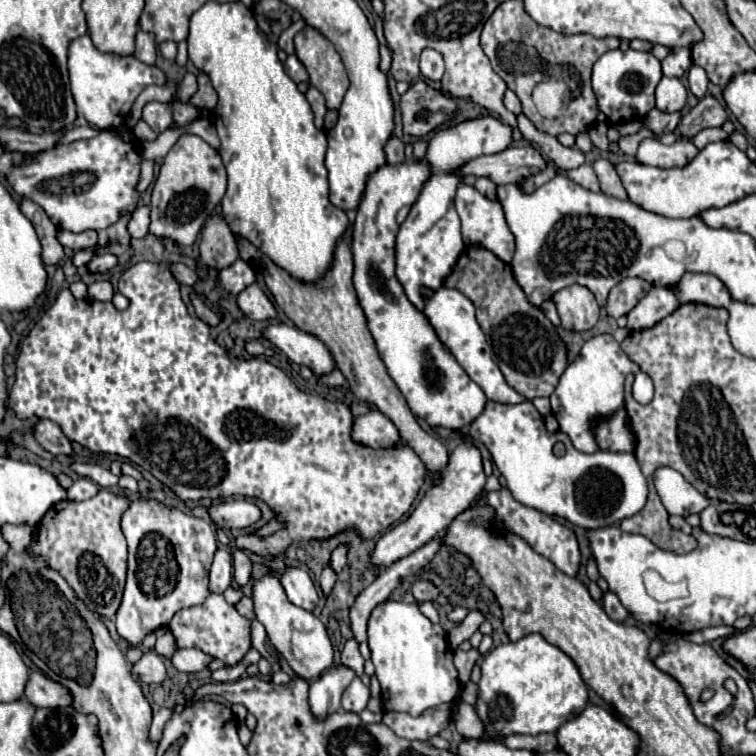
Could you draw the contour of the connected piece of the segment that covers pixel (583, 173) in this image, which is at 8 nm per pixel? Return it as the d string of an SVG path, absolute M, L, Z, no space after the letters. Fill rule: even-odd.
M578 168L578 170L568 170L568 172L564 172L568 178L572 178L576 184L580 184L580 186L584 186L584 188L588 188L588 190L592 190L592 192L598 192L600 190L600 184L598 184L598 180L596 180L596 176L594 176L594 170L592 168Z

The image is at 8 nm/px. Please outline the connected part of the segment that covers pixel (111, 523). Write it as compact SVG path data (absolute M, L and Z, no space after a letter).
M104 488L94 498L84 502L62 500L44 514L44 518L38 524L38 538L32 544L32 554L36 554L40 560L56 568L76 590L76 594L86 602L86 606L92 612L98 612L100 616L106 616L106 618L112 618L116 614L122 600L124 580L126 580L126 540L120 530L120 518L126 508L128 508L128 498L124 494L116 496Z

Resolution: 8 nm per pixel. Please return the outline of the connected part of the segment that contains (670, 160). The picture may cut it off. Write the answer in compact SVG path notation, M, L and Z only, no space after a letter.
M642 140L636 160L640 164L656 166L656 168L674 168L674 166L686 166L694 156L698 154L692 140L676 140L670 146L660 144L658 140Z

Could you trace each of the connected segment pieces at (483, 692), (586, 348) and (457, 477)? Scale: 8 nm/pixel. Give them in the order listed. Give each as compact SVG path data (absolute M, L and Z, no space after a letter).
M540 634L508 642L490 650L482 660L478 702L474 710L484 724L484 740L504 740L512 734L538 736L556 732L562 722L572 720L588 704L588 688L574 662Z
M610 334L590 338L582 346L574 362L568 364L568 368L560 376L554 394L550 396L550 404L552 414L560 424L560 430L570 436L576 450L586 454L600 450L596 444L594 426L598 424L598 420L608 418L620 408L624 408L624 378L636 370L638 366L628 360L628 356L622 352L618 342Z
M470 442L460 444L452 454L450 460L446 464L446 468L442 470L440 478L436 480L436 484L432 484L432 488L426 492L426 496L420 500L420 504L416 506L416 510L408 516L406 522L398 524L396 528L392 528L390 532L386 532L378 542L376 542L376 550L372 556L372 562L376 566L388 568L392 562L408 556L410 552L414 552L416 548L420 548L422 544L430 542L434 536L442 534L448 524L452 524L452 520L462 514L464 510L468 510L470 506L476 504L478 496L484 492L484 484L486 484L486 476L482 470L482 456L478 452L478 448L470 446Z

